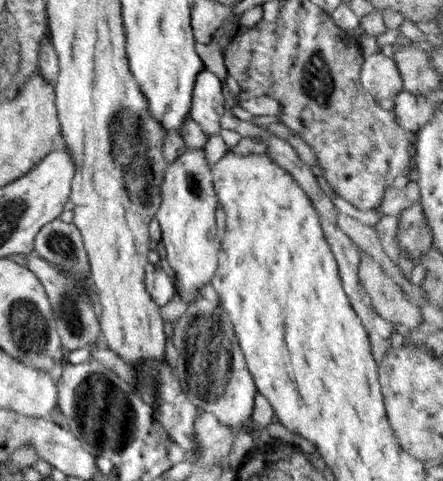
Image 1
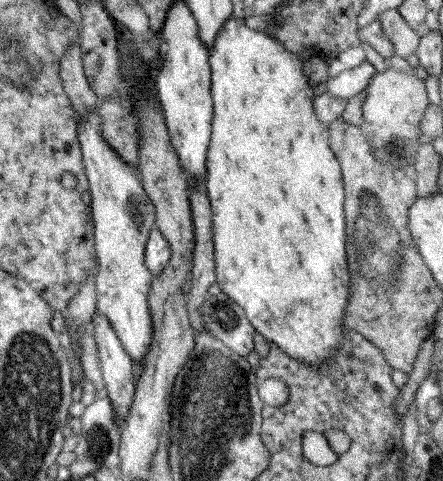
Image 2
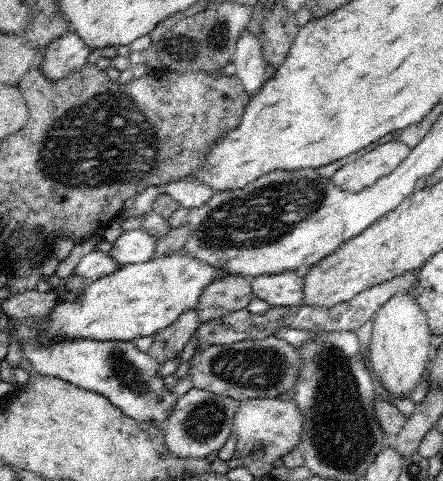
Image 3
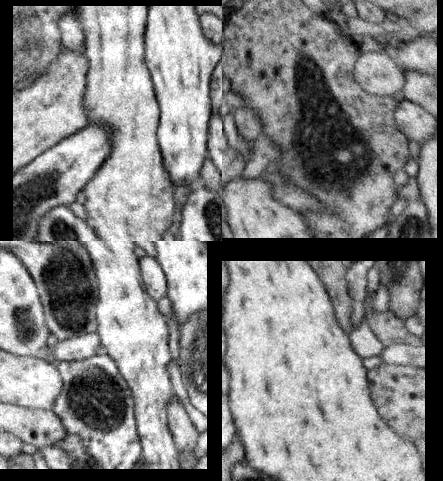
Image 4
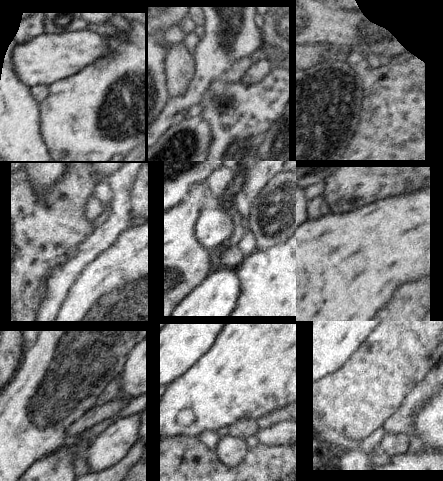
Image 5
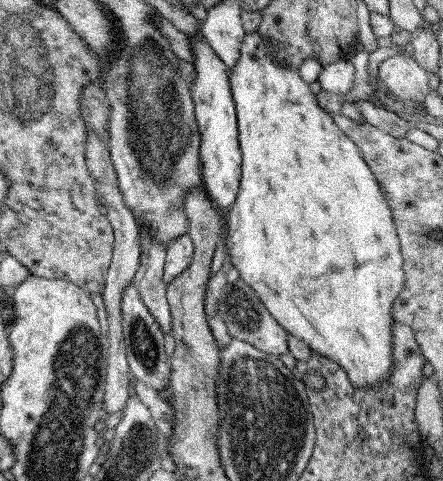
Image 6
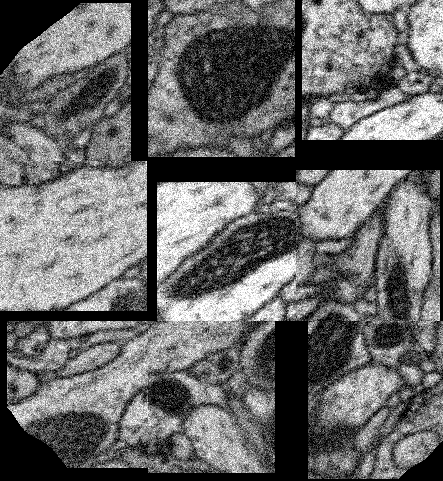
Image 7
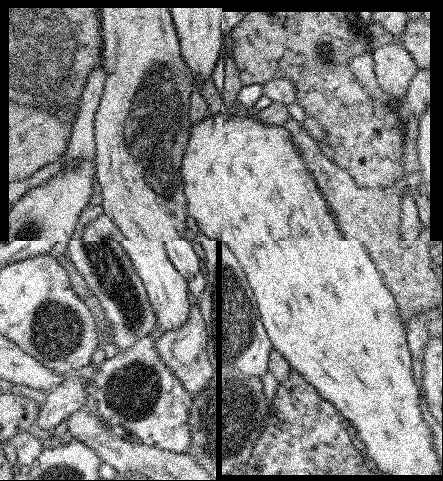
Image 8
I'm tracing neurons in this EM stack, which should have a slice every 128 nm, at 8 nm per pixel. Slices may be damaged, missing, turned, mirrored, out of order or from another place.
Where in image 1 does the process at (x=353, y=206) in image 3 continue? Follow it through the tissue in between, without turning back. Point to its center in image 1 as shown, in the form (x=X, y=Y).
(x=186, y=214)

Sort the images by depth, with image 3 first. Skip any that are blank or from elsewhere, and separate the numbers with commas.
3, 7, 4, 1, 8, 5, 6, 2

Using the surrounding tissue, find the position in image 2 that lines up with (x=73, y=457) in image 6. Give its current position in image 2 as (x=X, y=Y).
(x=32, y=447)

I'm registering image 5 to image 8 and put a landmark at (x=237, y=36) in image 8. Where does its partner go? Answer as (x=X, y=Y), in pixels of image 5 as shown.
(x=128, y=476)

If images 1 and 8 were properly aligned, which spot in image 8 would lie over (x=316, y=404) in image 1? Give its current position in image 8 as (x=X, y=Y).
(x=334, y=376)

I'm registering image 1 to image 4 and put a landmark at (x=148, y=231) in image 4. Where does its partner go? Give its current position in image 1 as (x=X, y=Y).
(x=126, y=217)

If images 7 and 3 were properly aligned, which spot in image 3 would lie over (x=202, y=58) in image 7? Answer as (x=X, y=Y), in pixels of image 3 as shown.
(x=98, y=107)

